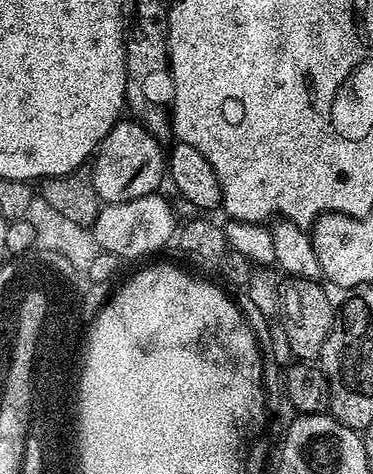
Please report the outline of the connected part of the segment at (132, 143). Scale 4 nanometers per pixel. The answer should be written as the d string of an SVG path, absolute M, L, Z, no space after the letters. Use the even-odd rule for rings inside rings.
M131 118L120 119L109 130L93 156L93 179L95 193L103 204L120 204L133 198L156 191L159 183L165 180L165 152L160 141L156 140L142 124Z

